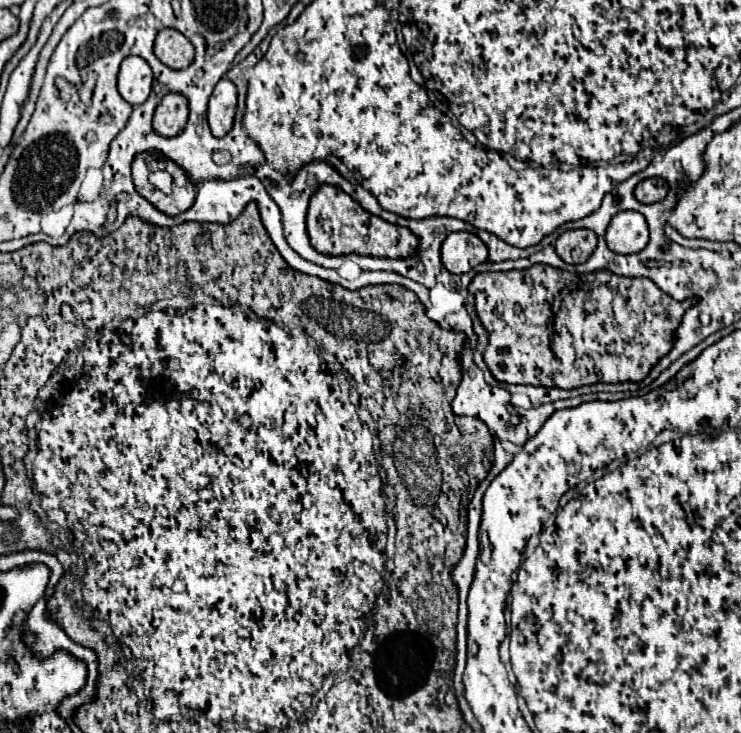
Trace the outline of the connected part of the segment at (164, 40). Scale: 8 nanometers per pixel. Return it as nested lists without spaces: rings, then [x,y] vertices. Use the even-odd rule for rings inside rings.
[[[162,29],[154,41],[154,55],[170,69],[186,69],[194,61],[194,45],[176,29]]]

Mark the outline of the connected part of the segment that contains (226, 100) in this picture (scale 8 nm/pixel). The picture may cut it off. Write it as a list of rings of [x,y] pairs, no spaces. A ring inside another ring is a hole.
[[[222,79],[208,105],[208,125],[214,137],[224,137],[234,123],[234,111],[236,111],[236,87],[228,81]]]

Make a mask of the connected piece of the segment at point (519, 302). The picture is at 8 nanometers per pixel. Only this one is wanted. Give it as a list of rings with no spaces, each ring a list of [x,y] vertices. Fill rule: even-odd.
[[[550,265],[506,273],[478,273],[468,285],[468,291],[474,293],[476,313],[490,333],[484,361],[492,375],[502,383],[560,389],[594,385],[598,381],[642,381],[658,359],[670,351],[674,329],[680,325],[684,311],[698,303],[696,297],[676,301],[646,277],[628,279],[612,273],[606,283],[600,283],[598,273],[578,275]]]

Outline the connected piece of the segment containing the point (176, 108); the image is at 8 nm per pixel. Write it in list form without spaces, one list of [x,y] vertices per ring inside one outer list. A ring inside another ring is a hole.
[[[168,93],[156,107],[154,131],[162,137],[176,137],[188,123],[188,101],[180,93]]]

